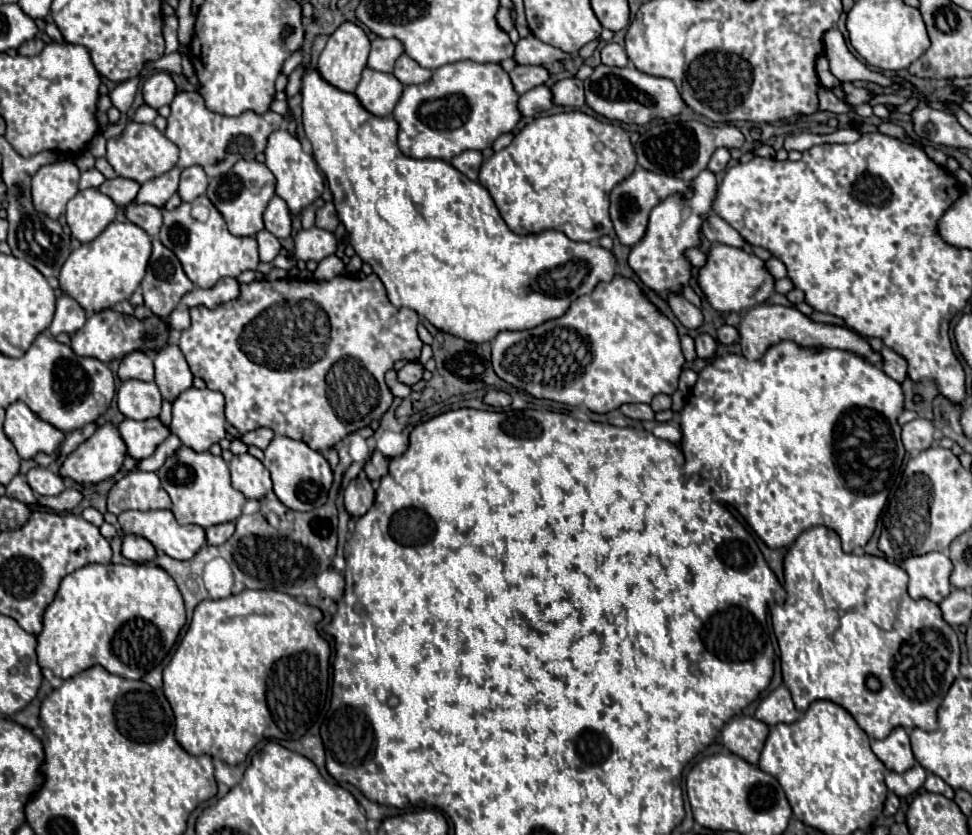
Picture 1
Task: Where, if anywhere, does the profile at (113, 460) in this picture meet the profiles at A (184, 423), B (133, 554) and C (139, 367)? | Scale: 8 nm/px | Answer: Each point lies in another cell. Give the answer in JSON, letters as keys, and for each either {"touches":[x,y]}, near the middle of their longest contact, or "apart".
{"A":"apart","B":"apart","C":"apart"}

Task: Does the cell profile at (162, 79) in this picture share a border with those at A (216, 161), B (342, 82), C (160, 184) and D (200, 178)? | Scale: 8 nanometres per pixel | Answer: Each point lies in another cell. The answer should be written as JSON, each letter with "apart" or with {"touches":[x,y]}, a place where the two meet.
{"A":{"touches":[173,98]},"B":"apart","C":"apart","D":"apart"}

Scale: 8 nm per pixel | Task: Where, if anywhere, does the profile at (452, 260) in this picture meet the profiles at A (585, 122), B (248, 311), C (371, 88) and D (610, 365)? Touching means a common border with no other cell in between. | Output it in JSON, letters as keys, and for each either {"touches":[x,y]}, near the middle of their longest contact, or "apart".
{"A":{"touches":[530,232]},"B":{"touches":[391,302]},"C":{"touches":[369,110]},"D":{"touches":[558,316]}}

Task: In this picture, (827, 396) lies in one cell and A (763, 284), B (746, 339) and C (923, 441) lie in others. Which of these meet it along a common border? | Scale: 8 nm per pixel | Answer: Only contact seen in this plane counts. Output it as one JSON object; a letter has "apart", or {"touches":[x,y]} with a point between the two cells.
{"A":"apart","B":{"touches":[812,347]},"C":{"touches":[901,440]}}

